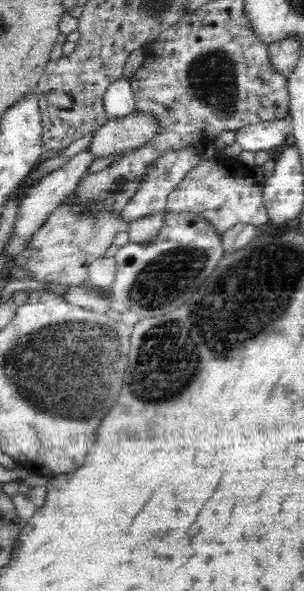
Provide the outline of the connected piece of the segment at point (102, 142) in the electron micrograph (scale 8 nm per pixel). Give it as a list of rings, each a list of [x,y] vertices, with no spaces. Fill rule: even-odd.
[[[134,111],[123,118],[113,118],[92,133],[90,151],[93,161],[124,155],[155,138],[159,131],[155,116]]]

